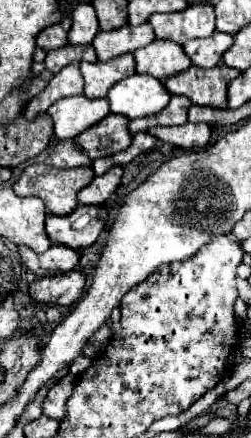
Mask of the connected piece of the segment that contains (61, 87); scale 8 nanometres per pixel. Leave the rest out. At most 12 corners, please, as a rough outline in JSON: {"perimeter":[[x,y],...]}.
{"perimeter":[[73,62],[57,72],[47,88],[27,102],[23,116],[67,96],[83,94],[83,76]]}

